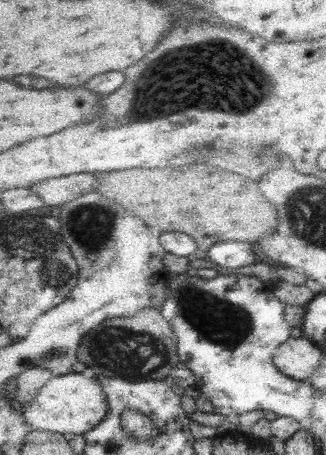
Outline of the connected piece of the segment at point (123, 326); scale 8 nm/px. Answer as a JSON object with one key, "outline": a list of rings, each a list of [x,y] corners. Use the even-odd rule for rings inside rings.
{"outline":[[[151,307],[141,309],[132,317],[103,321],[103,324],[91,329],[91,332],[87,333],[79,343],[77,359],[84,363],[87,369],[91,367],[94,376],[119,377],[131,383],[149,379],[163,380],[180,362],[179,352],[177,352],[177,335],[163,318],[162,313]],[[151,373],[155,373],[157,377],[149,377]]]}

